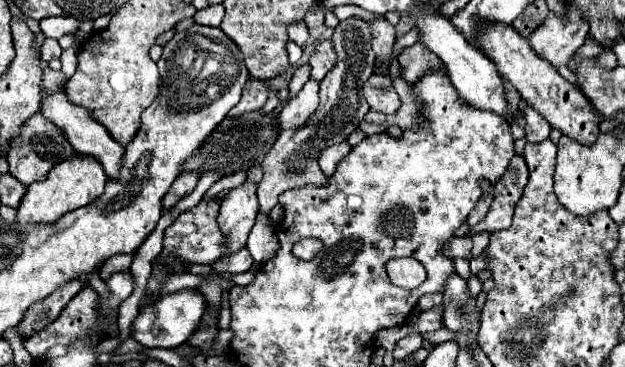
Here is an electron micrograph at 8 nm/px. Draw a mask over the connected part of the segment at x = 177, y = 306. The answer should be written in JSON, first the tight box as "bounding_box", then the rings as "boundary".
{"bounding_box":[131,290,205,348],"boundary":[[[179,290],[163,296],[153,306],[143,308],[131,326],[131,336],[139,344],[149,348],[177,348],[193,334],[203,314],[205,314],[205,296],[195,290]]]}

